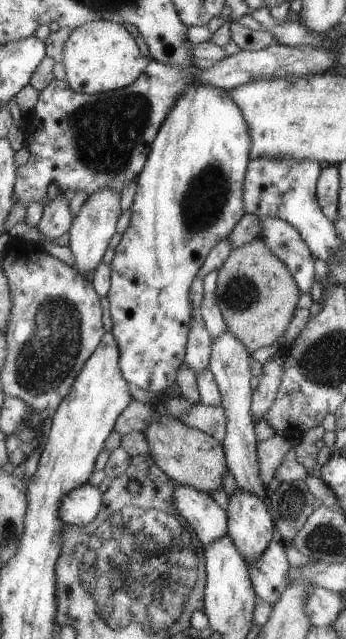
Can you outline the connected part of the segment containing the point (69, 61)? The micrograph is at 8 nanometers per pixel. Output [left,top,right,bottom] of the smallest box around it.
[61,20,147,94]

